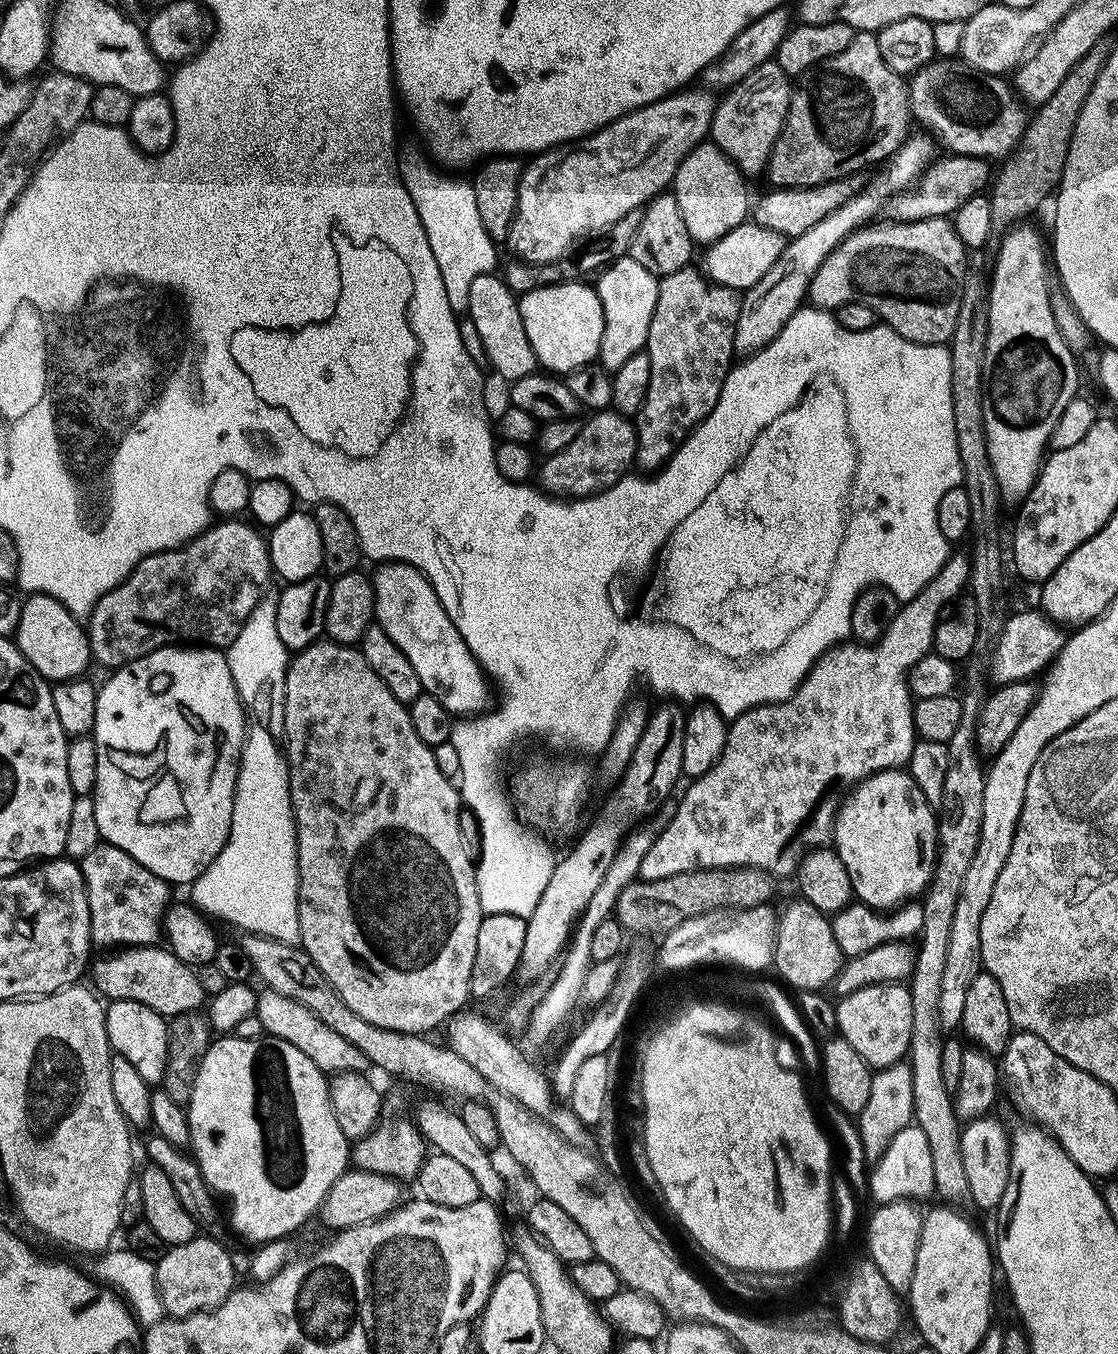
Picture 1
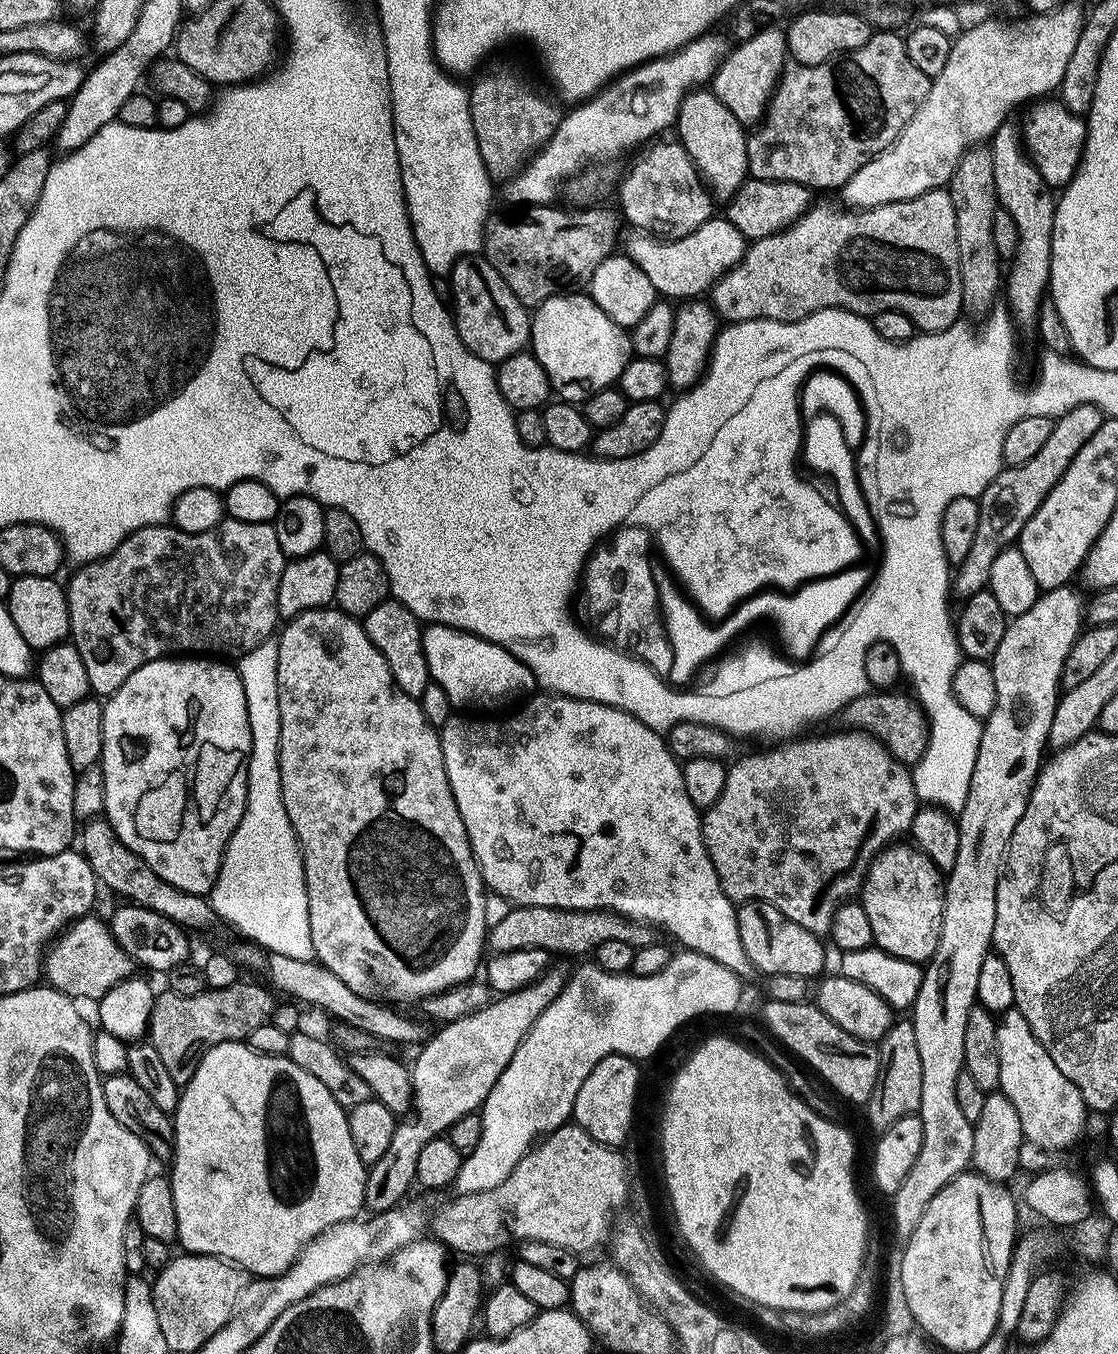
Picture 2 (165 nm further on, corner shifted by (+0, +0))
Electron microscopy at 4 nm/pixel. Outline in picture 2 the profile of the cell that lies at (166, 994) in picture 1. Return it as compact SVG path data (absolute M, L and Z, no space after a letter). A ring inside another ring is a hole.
M96 914L83 916L69 924L52 941L42 961L42 976L47 987L57 988L70 997L81 996L82 999L92 1002L101 1000L111 988L118 986L120 980L127 980L133 972L134 965L126 950L118 946L107 923L103 919L100 921Z

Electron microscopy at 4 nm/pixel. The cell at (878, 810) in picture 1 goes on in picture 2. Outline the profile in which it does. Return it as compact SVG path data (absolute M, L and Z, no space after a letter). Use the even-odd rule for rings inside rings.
M893 842L880 852L875 860L867 865L862 876L862 887L858 893L858 902L866 910L866 918L870 922L872 944L886 950L903 960L923 965L932 959L940 941L942 930L942 910L944 909L944 890L942 873L933 860L911 843Z

